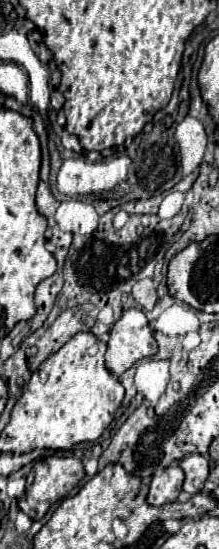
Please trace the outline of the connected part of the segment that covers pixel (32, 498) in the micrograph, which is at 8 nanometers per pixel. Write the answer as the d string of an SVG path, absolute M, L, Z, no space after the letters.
M47 457L34 463L26 491L18 501L18 507L32 519L38 521L46 511L64 499L84 479L84 467L78 457Z

